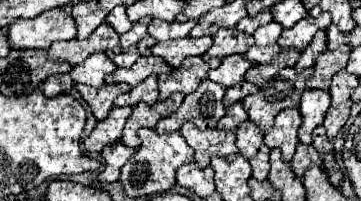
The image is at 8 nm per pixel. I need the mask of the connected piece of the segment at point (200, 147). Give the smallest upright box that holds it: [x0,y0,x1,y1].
[180,123,238,167]

